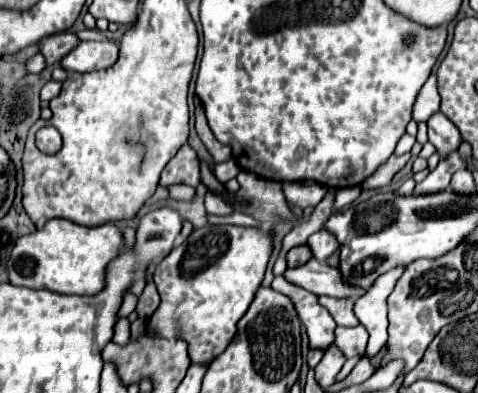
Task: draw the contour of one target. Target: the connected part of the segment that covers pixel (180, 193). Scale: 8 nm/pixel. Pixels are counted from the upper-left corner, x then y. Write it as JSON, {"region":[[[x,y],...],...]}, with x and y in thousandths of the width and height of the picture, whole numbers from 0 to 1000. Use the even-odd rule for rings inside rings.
{"region":[[[358,473],[354,489],[358,489],[358,504],[379,514],[395,514],[408,504],[408,483],[400,473]]]}

